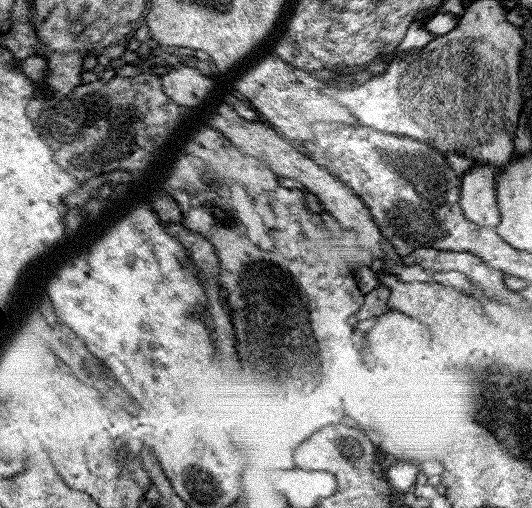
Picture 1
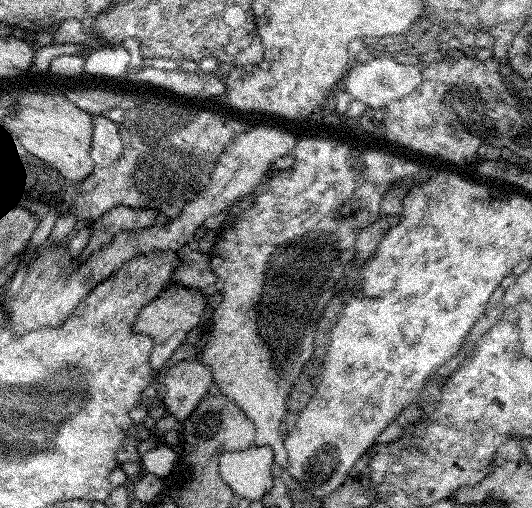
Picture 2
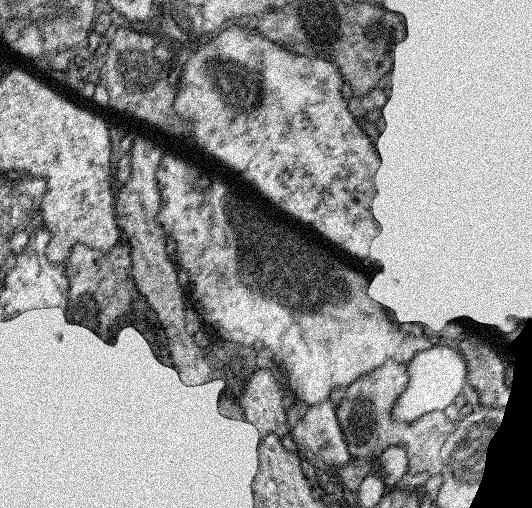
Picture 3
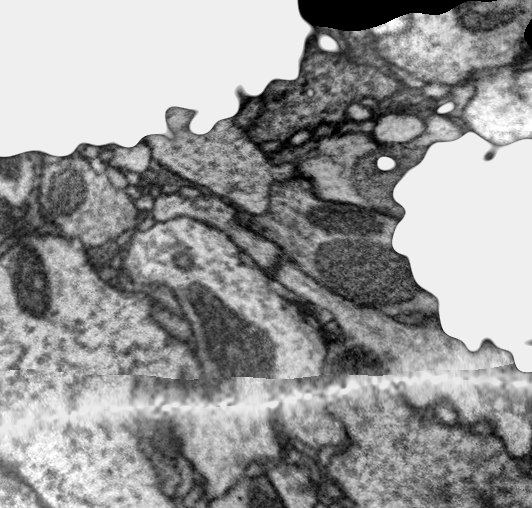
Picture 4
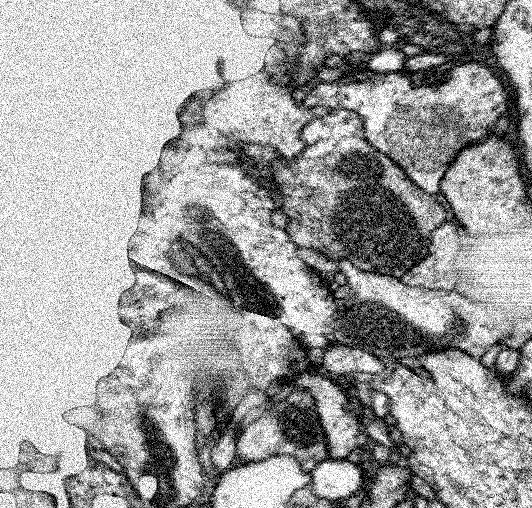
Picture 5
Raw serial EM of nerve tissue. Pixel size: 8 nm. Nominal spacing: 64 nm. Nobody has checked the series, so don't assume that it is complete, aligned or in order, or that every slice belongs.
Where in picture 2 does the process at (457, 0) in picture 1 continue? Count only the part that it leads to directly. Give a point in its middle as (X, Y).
(44, 55)

